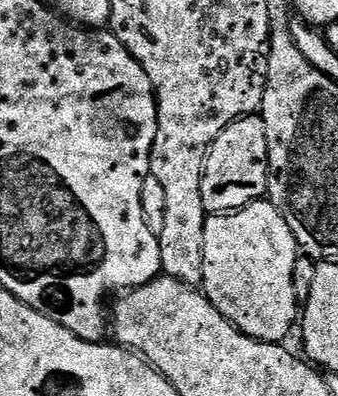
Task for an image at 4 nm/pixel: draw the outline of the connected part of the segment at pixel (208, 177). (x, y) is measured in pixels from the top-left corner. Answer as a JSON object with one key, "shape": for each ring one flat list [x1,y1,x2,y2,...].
{"shape":[[258,115,238,117,231,125,224,127,224,131,220,131,220,135,212,143,209,155,206,156,206,165,202,169,202,198,206,212,210,215,232,213,236,209,251,205,254,201,263,200,267,196,269,187,270,155,266,124]]}

